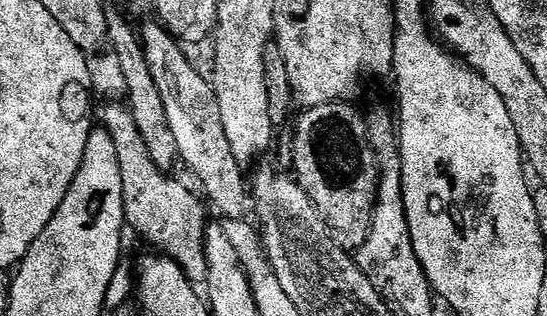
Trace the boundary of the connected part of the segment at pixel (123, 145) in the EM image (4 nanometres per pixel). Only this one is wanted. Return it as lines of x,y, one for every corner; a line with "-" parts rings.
120,104
109,105
103,112
101,122
113,140
121,169
124,221
143,239
156,245
166,259
181,266
192,284
204,285
208,276
208,260
204,258
204,234
209,223
206,205
197,194
196,197
185,185
175,180
176,177
163,173
153,162
131,110

